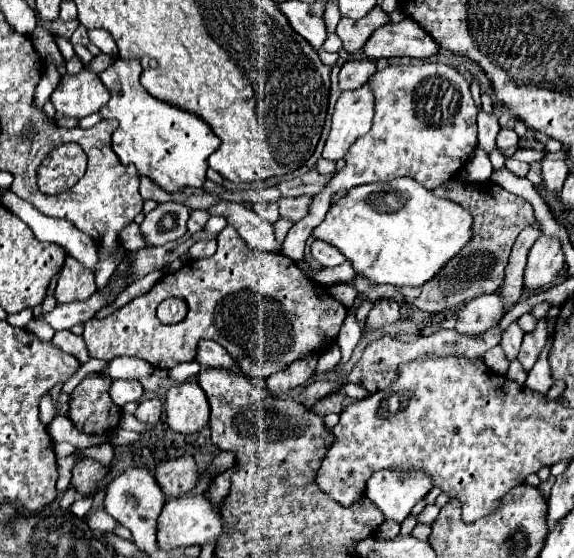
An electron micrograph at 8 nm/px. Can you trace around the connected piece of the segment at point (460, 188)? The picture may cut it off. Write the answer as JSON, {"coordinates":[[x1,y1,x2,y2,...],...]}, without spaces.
{"coordinates":[[452,179,450,183,444,183,442,187,436,187,432,191,438,197,446,197,454,203,460,203,474,219,472,225,472,239,462,247,462,251,450,259,440,273,424,283,422,287,396,287,404,299,412,305,416,305,420,311,428,313,442,313,442,311,456,311,464,303,494,293,504,279,504,269,508,265,510,249,520,235,522,229,534,225,536,217,532,211,532,205,508,191,504,191,500,185,486,181,486,183,464,183,458,179]]}

